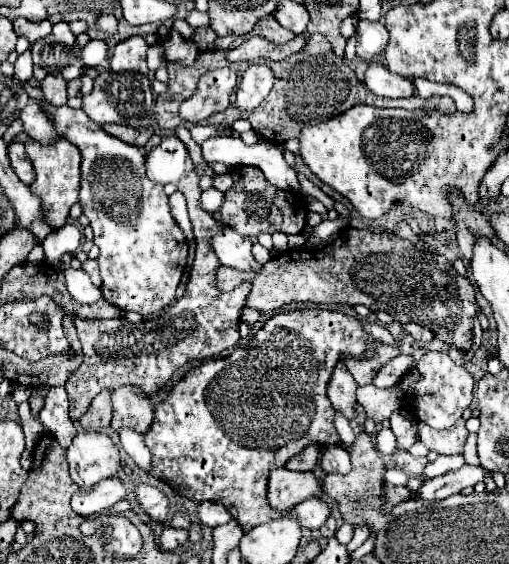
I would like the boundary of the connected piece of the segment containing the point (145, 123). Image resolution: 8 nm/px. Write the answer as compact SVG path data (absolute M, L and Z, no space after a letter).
M113 71L99 73L93 91L89 95L83 95L83 111L99 125L119 123L133 129L149 127L151 107L153 107L151 81L143 73L113 73Z

